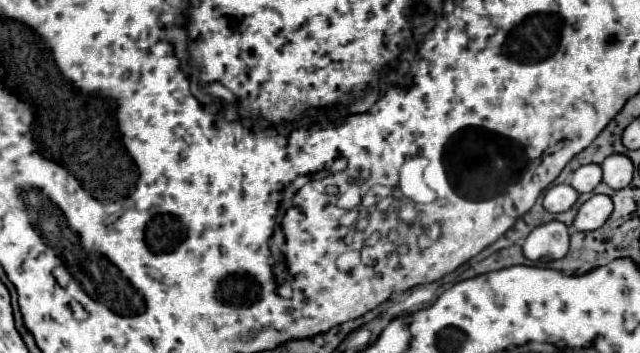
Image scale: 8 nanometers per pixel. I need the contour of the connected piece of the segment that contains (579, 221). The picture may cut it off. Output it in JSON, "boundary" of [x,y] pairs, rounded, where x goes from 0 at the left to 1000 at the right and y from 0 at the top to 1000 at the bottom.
{"boundary":[[[925,552],[903,598],[897,620],[900,654],[928,654],[947,632],[953,603],[959,598],[959,575],[947,552]]]}

